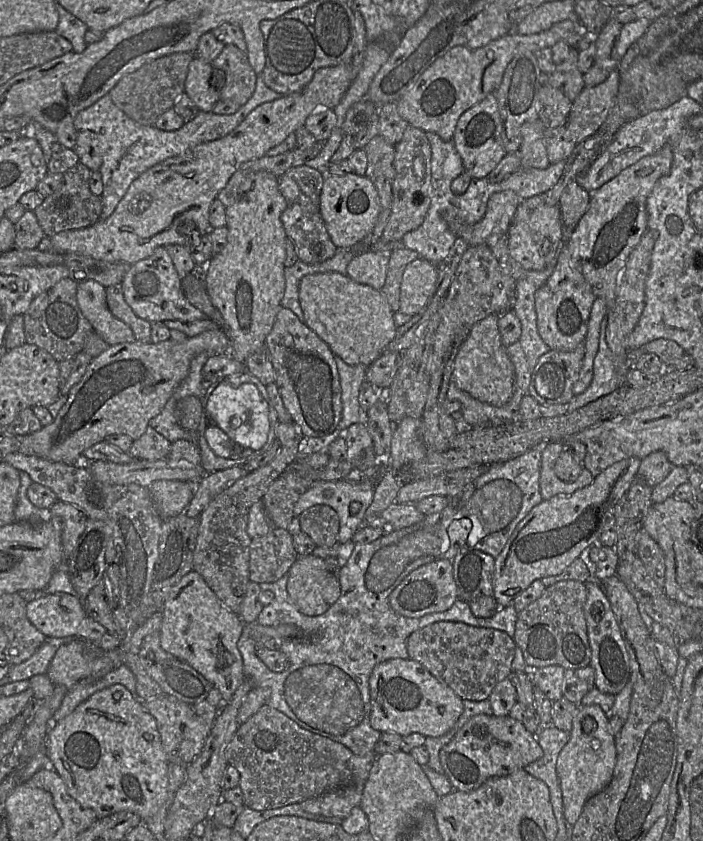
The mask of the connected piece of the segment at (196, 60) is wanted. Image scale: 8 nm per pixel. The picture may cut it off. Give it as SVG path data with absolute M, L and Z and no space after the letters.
M194 56L188 67L184 92L199 111L210 112L220 100L219 91L210 86L214 67L202 58Z

